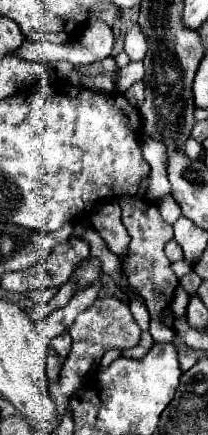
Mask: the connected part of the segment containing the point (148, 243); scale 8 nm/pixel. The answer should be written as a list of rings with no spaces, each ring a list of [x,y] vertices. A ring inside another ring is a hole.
[[[126,198],[126,200],[120,200],[120,206],[122,206],[122,224],[126,226],[126,230],[132,238],[130,246],[128,246],[128,258],[124,260],[122,270],[128,276],[128,284],[136,290],[136,294],[140,294],[140,298],[144,300],[144,304],[148,306],[148,310],[152,314],[150,334],[152,334],[154,342],[172,342],[174,332],[160,320],[160,312],[170,306],[170,302],[174,298],[174,290],[178,286],[178,278],[172,272],[170,260],[164,254],[164,244],[174,238],[172,226],[168,222],[164,222],[158,206],[150,200]]]

